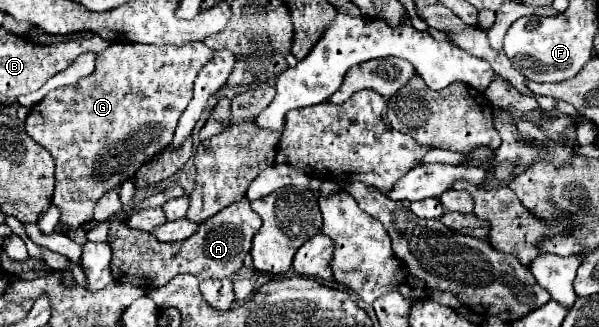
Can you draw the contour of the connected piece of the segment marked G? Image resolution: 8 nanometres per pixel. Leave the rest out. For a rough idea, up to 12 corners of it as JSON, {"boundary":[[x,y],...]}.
{"boundary":[[112,43],[30,109],[74,231],[172,143],[214,51]]}

